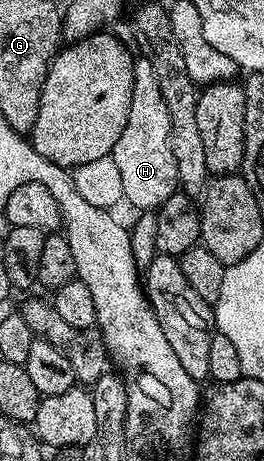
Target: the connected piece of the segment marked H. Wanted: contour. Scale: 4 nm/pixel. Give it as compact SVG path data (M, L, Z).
M150 57L135 58L133 76L133 104L129 104L129 120L125 120L125 132L111 150L109 157L121 172L123 202L136 206L136 211L151 212L169 196L176 193L179 182L177 151L169 148L169 108L161 96L159 82L155 78L155 63Z

